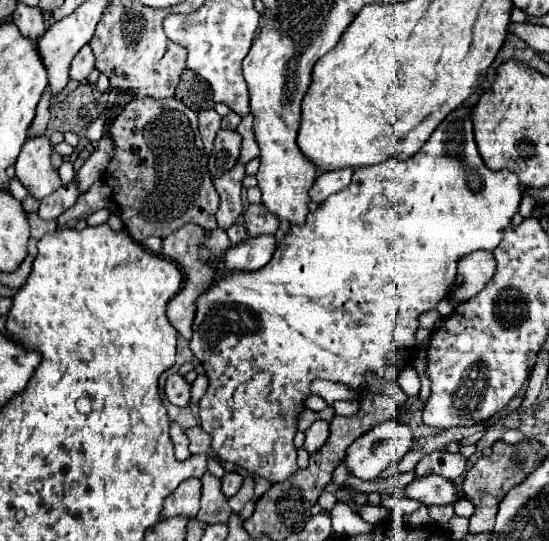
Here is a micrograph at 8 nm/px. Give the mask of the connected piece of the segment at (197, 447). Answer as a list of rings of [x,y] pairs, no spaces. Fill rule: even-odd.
[[[192,427],[186,431],[188,439],[190,439],[190,453],[204,453],[208,457],[216,457],[216,453],[210,449],[210,437],[202,431],[202,427]]]

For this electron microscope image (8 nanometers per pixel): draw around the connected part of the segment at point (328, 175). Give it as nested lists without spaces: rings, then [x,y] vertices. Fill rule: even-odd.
[[[344,169],[344,171],[324,171],[322,175],[316,177],[316,183],[310,189],[310,201],[314,203],[322,203],[326,197],[330,197],[332,193],[338,193],[342,189],[346,189],[352,181],[352,169]]]

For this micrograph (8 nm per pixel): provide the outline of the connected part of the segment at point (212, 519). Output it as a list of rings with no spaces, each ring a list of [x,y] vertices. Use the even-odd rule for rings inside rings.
[[[205,474],[201,481],[202,505],[200,505],[196,519],[200,519],[206,525],[228,523],[228,519],[234,511],[228,507],[228,501],[222,495],[219,479],[211,474]]]

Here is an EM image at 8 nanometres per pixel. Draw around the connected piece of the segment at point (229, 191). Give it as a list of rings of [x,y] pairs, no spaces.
[[[234,165],[228,173],[214,179],[214,187],[220,195],[220,209],[218,209],[218,225],[228,229],[236,219],[242,215],[242,179],[244,179],[244,165]]]

